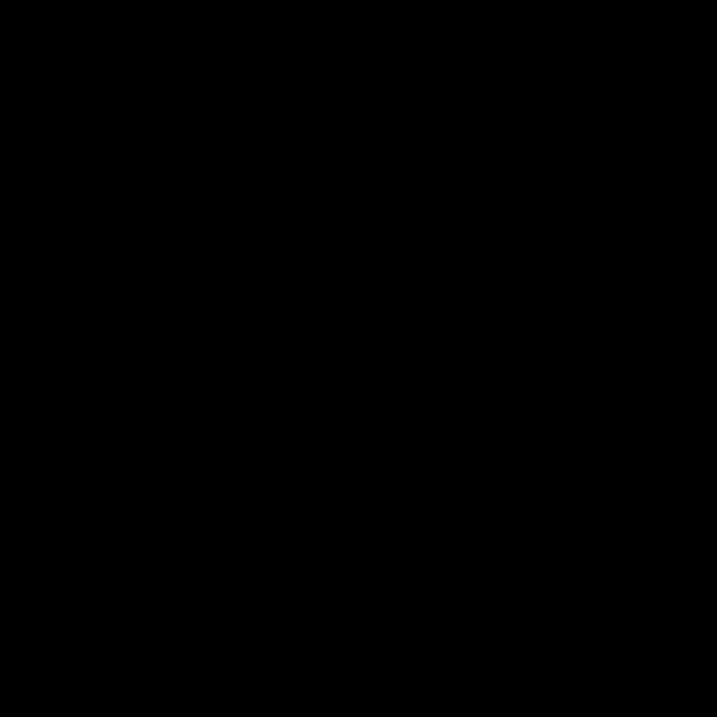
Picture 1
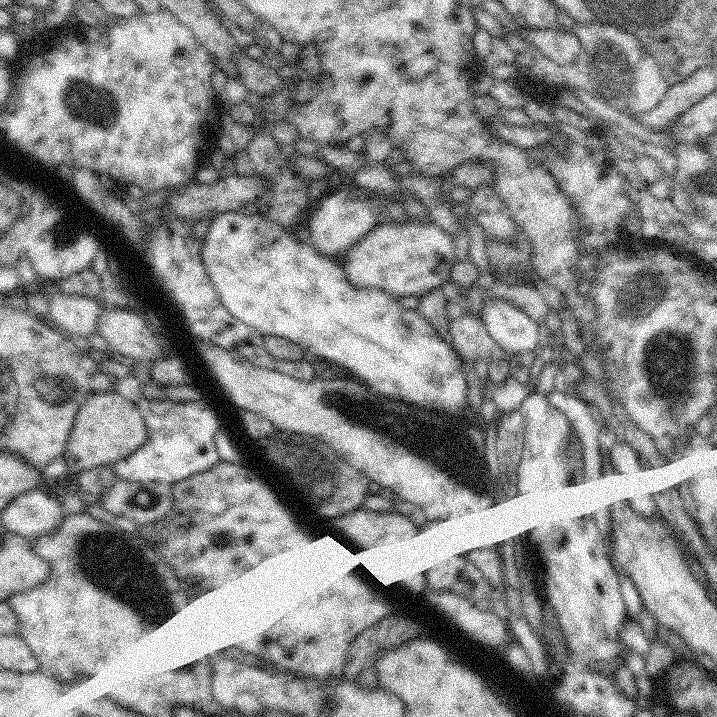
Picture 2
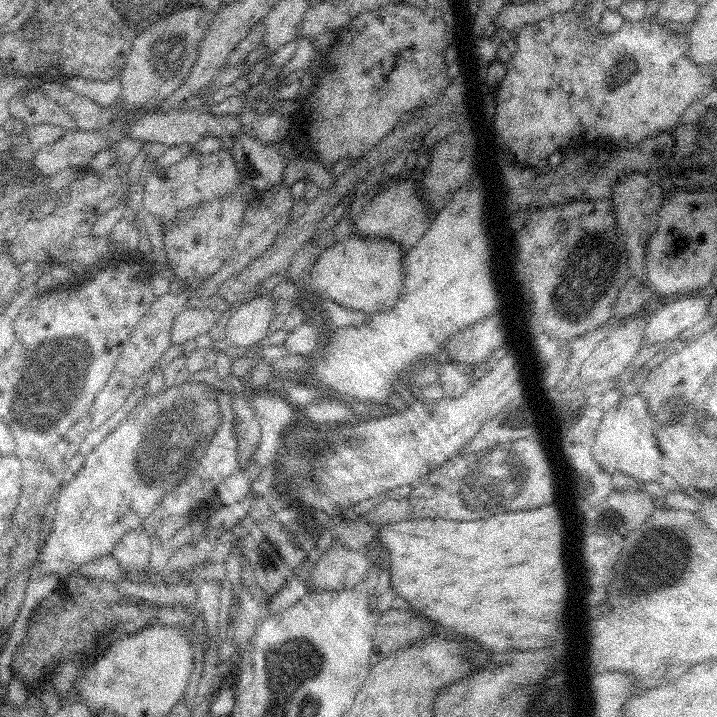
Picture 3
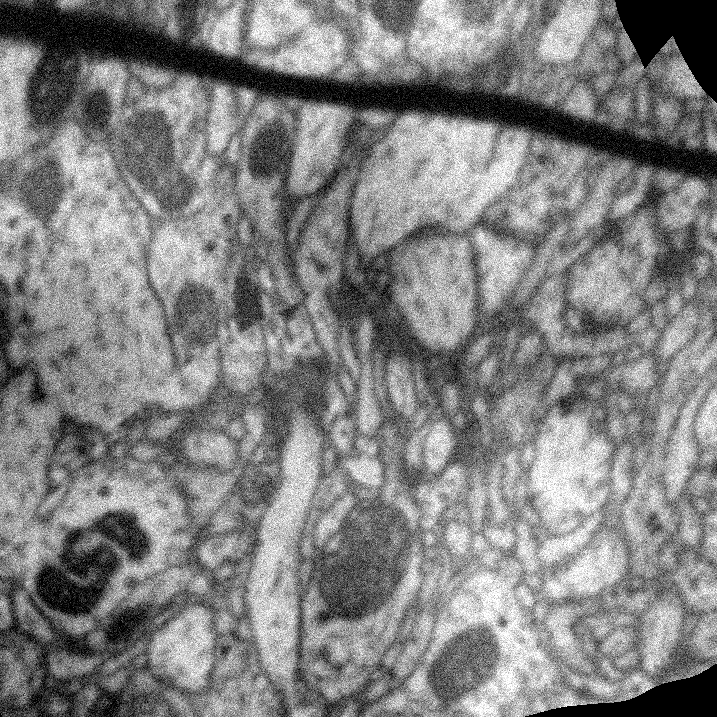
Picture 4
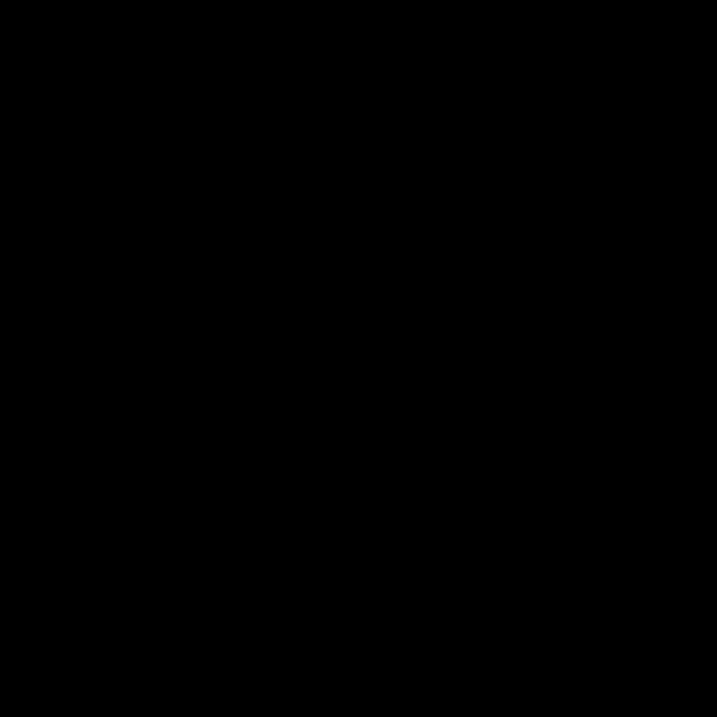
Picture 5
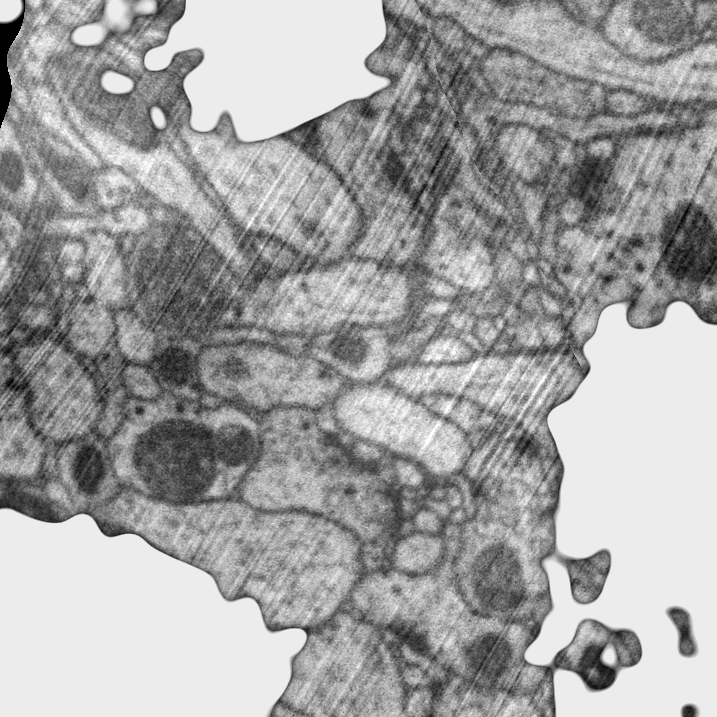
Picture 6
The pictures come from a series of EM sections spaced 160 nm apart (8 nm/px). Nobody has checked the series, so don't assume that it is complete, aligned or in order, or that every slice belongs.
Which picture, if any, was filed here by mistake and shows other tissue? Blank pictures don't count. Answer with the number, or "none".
none

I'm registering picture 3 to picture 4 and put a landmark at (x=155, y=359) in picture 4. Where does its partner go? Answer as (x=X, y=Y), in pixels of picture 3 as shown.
(x=472, y=531)

